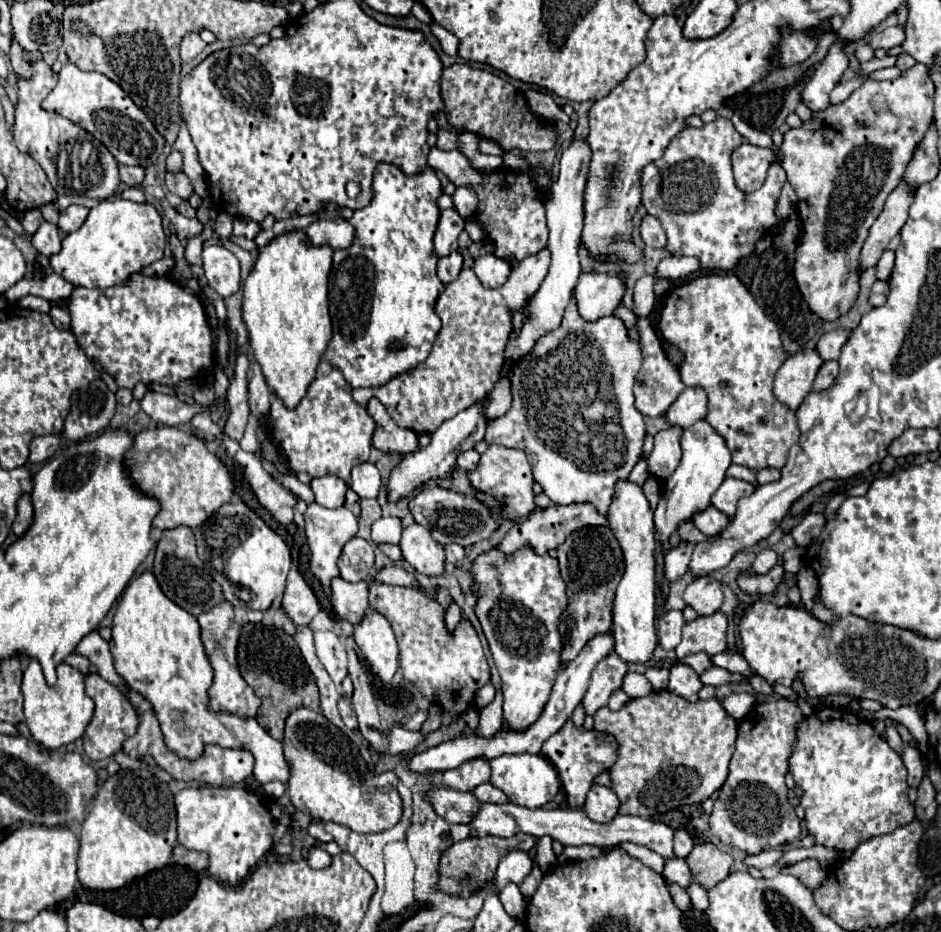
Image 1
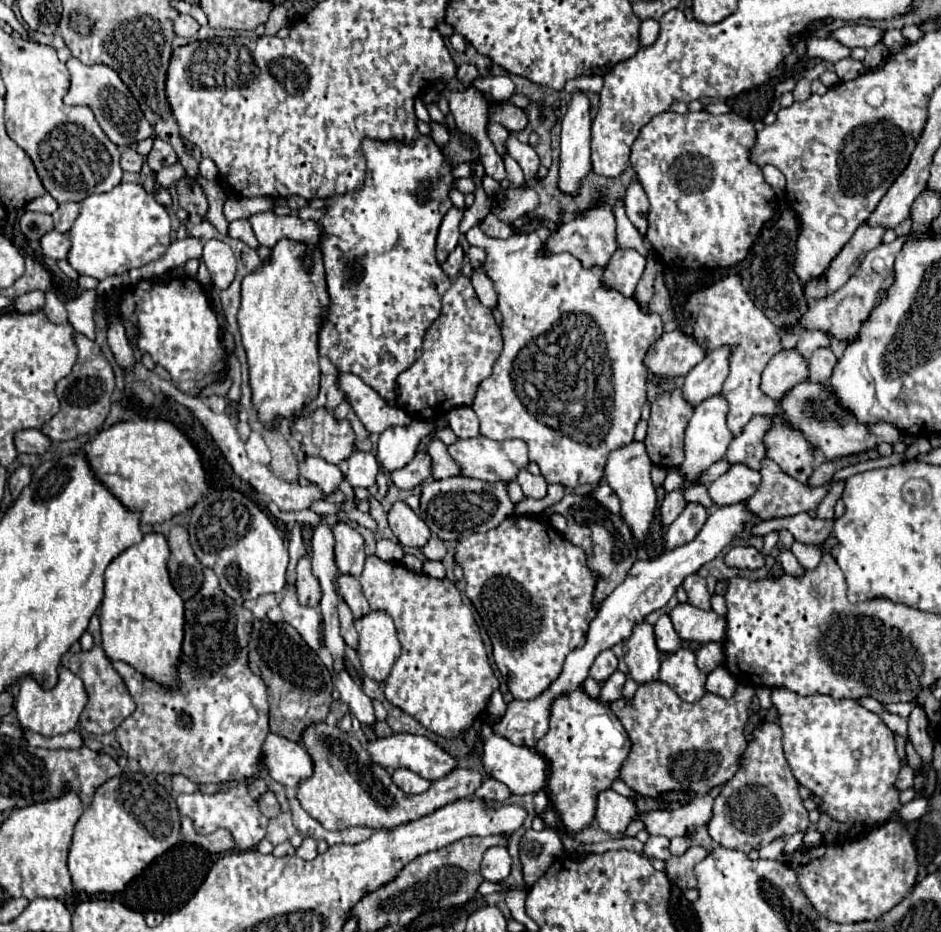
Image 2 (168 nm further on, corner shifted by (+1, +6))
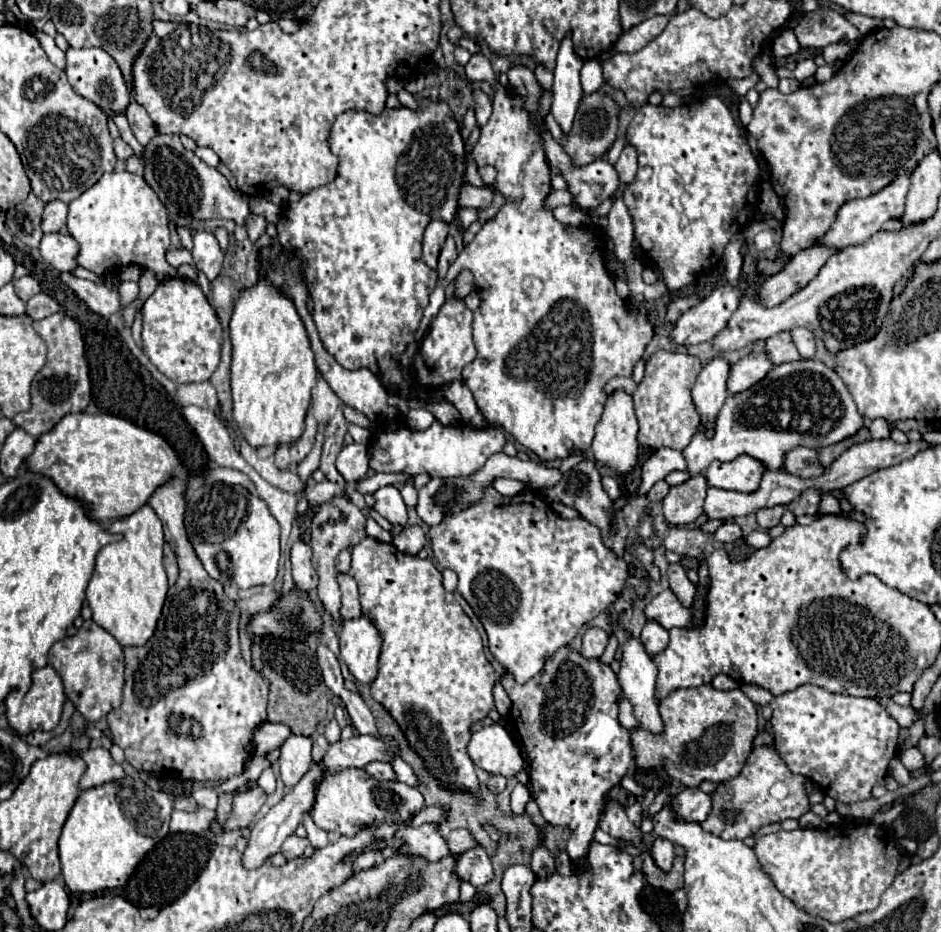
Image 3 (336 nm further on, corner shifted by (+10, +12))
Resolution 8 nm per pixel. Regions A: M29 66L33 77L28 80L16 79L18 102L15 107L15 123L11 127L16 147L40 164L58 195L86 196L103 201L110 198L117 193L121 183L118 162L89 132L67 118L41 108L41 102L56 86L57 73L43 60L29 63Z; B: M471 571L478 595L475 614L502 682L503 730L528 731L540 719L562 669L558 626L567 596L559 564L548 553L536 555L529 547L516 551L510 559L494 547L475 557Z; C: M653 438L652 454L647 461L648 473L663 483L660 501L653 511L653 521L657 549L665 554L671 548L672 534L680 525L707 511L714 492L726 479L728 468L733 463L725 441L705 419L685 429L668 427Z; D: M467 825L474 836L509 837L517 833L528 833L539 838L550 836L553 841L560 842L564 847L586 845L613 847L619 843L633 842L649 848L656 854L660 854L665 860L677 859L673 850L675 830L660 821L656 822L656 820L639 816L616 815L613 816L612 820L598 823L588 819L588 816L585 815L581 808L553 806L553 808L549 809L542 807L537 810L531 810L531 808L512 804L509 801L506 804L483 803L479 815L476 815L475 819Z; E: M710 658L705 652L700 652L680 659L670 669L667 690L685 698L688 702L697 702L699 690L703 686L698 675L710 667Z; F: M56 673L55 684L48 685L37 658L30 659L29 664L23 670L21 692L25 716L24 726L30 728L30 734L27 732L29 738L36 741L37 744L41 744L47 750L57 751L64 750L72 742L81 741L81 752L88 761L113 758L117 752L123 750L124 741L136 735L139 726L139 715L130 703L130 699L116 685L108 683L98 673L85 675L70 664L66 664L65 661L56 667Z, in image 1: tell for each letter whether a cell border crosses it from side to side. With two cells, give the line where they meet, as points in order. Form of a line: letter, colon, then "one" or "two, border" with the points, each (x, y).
A: one
B: one
C: two, border (683, 429), (679, 438), (679, 461), (675, 470), (662, 482)
D: one
E: two, border (677, 662), (687, 664), (697, 675)
F: two, border (86, 675), (85, 693), (94, 704), (94, 709), (91, 720), (85, 727), (81, 741)

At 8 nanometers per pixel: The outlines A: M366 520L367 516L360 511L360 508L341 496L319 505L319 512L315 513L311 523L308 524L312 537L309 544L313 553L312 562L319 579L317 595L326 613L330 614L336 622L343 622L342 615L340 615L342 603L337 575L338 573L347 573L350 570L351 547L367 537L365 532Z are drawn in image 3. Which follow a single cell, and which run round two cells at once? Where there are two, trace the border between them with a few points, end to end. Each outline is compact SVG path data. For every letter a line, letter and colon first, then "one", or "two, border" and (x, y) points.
A: two, border (350, 549), (344, 548), (335, 556), (334, 566), (338, 572)

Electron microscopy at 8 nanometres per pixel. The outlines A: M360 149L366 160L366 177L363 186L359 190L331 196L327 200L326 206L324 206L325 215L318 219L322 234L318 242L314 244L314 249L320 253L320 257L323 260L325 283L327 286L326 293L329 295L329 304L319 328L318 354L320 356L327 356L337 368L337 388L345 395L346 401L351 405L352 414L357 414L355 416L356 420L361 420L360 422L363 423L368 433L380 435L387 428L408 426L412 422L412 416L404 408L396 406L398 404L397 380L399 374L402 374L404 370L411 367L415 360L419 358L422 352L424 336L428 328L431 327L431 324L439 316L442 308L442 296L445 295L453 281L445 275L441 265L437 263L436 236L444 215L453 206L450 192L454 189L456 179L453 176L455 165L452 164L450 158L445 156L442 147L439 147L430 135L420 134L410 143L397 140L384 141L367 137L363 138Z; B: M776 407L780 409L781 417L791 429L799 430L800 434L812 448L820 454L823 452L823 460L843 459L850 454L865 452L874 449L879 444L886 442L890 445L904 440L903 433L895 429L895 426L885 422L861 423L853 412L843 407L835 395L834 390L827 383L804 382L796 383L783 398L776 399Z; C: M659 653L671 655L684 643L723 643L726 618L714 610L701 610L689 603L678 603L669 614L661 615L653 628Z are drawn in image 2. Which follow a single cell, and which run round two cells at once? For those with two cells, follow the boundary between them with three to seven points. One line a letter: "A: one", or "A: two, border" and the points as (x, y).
A: two, border (338, 373), (345, 371), (358, 375), (388, 403), (395, 405)
B: one
C: two, border (668, 614), (674, 631), (683, 643)

